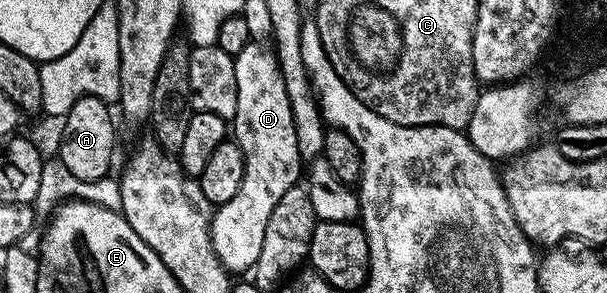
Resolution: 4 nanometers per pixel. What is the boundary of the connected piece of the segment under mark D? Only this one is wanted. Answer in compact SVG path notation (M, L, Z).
M251 40L233 60L237 115L231 119L231 134L243 152L245 175L243 184L239 184L239 192L235 192L227 204L216 207L209 222L215 256L233 276L241 276L237 274L244 270L245 273L252 271L262 251L263 236L272 209L288 189L298 185L303 174L303 159L295 136L295 120L281 75L281 65L277 62L276 53L266 46Z

